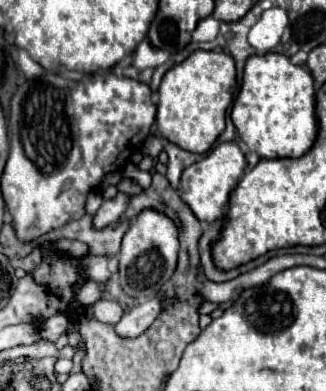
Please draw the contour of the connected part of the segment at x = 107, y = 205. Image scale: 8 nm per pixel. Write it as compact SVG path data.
M117 192L115 198L105 200L103 206L97 210L97 214L93 216L95 226L97 226L97 228L105 228L105 226L117 222L117 220L123 216L123 212L125 212L127 202L129 202L129 196L123 194L123 192Z

